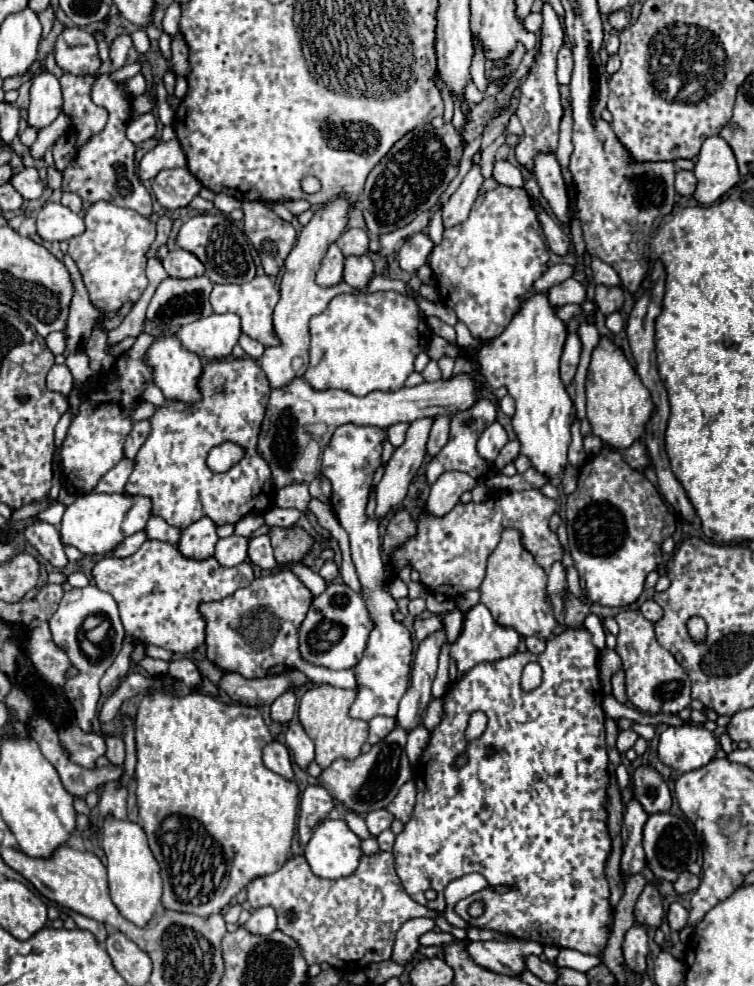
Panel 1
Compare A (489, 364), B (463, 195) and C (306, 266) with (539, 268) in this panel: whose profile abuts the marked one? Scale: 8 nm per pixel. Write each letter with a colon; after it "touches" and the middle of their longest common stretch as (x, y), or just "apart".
A: touches (507, 324)
B: touches (467, 216)
C: touches (451, 309)

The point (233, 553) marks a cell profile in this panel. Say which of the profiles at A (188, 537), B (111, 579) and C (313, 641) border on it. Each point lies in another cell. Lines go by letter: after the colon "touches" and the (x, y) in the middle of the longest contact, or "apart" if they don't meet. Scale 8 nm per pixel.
A: touches (215, 546)
B: touches (226, 565)
C: apart

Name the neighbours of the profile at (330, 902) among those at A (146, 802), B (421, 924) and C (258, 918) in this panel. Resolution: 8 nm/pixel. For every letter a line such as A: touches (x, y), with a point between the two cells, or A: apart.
A: touches (265, 874)
B: touches (400, 927)
C: touches (273, 909)

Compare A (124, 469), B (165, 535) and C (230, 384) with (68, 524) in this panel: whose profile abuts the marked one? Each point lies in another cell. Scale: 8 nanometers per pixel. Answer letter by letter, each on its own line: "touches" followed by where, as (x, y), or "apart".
A: touches (108, 493)
B: touches (147, 522)
C: touches (143, 495)

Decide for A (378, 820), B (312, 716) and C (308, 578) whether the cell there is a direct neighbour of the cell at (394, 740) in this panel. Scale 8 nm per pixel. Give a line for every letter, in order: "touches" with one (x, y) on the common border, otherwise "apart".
A: touches (375, 809)
B: touches (341, 757)
C: apart

